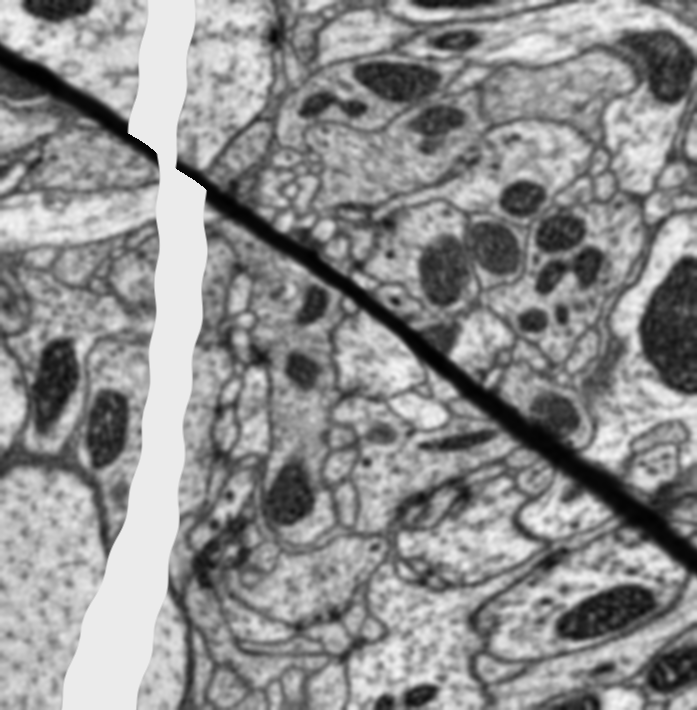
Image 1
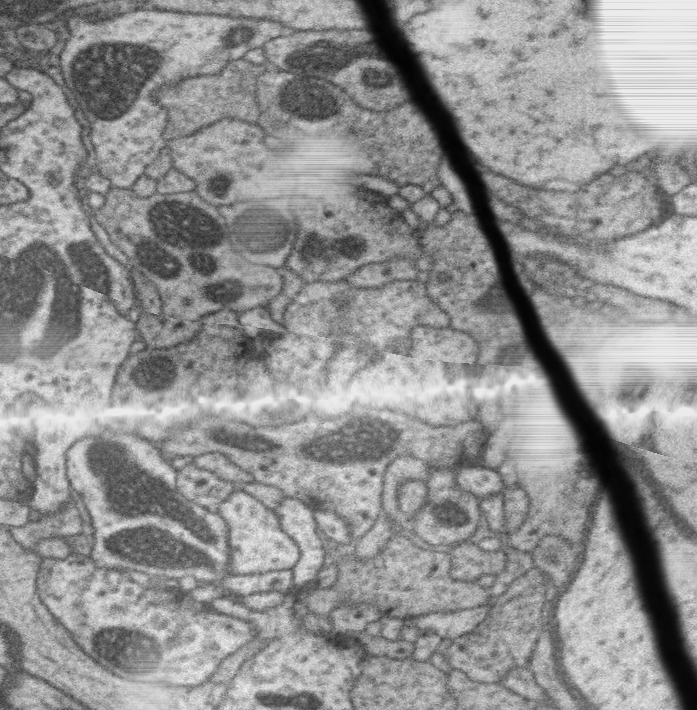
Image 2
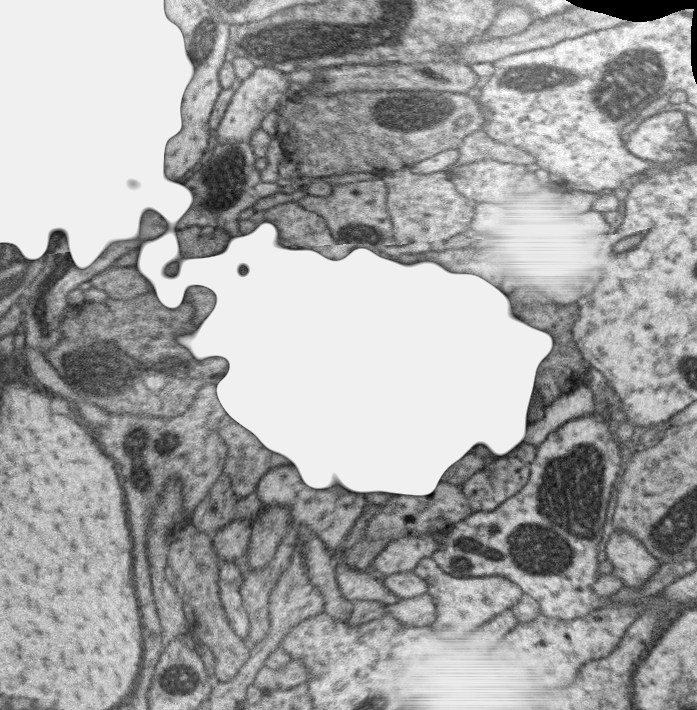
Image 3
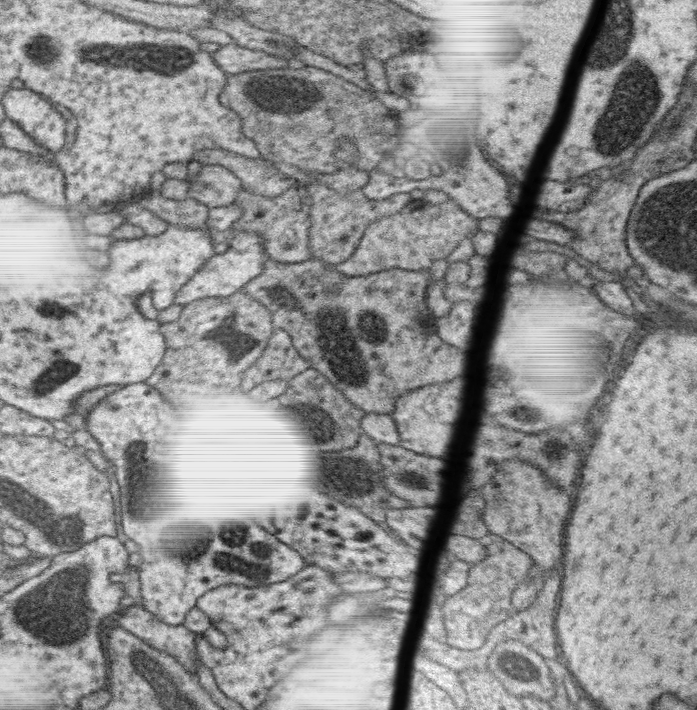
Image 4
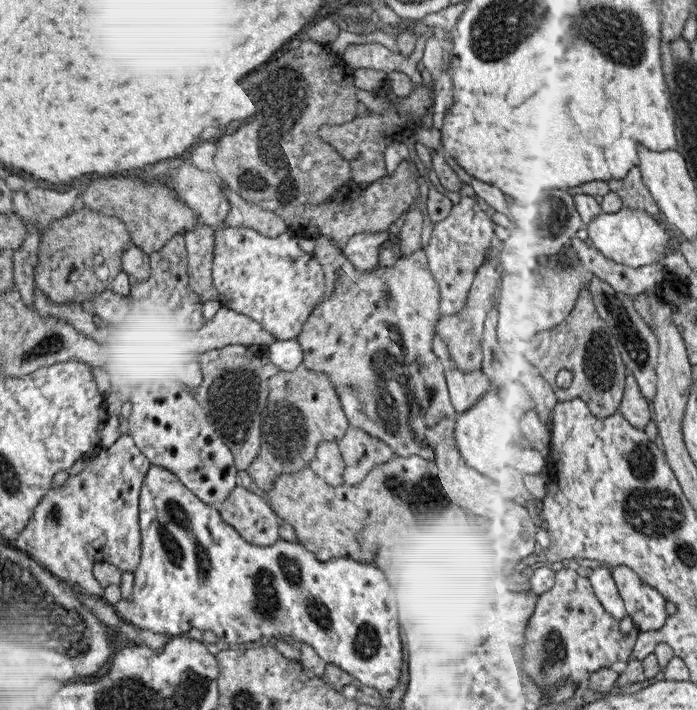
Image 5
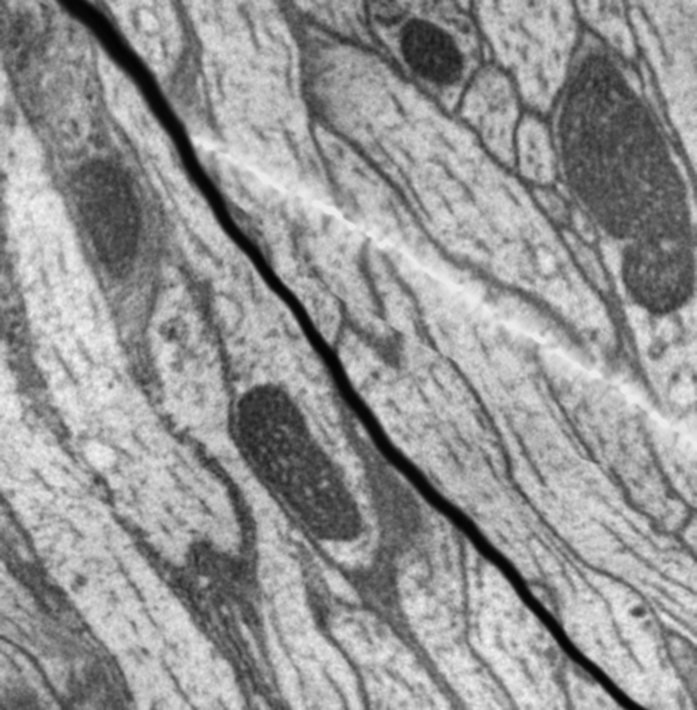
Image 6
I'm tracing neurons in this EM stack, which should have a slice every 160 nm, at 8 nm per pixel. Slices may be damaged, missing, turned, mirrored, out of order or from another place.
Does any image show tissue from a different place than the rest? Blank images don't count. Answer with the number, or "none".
6

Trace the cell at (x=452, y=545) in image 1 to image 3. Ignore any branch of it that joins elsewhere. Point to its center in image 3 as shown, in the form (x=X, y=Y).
(x=404, y=555)

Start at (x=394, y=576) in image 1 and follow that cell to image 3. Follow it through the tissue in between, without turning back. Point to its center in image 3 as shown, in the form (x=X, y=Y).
(x=388, y=688)

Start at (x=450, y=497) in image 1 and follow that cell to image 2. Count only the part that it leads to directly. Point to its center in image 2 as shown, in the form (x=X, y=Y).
(x=299, y=520)

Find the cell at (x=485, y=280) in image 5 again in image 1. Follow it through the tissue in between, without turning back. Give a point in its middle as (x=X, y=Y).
(x=429, y=252)

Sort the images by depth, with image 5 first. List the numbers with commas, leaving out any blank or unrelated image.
5, 4, 3, 2, 1

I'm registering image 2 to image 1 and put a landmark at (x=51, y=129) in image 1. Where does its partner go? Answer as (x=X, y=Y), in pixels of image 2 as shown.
(x=653, y=162)

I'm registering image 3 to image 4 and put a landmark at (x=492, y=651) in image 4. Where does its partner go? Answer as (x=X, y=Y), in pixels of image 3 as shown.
(x=193, y=672)

